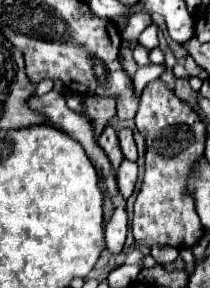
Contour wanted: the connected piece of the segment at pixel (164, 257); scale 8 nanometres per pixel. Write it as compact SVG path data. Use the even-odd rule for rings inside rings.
M153 246L151 248L150 255L159 265L166 266L178 257L179 249L177 250L171 246Z

